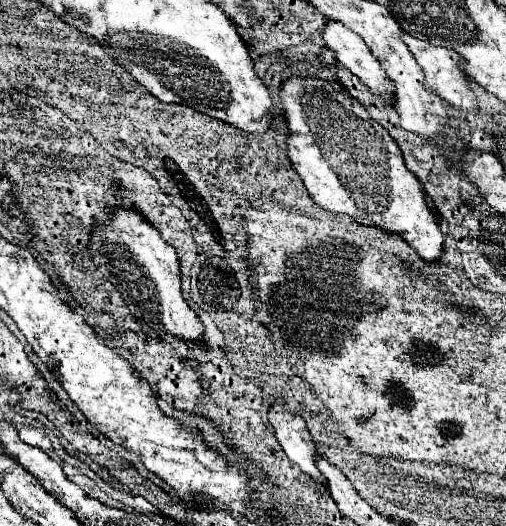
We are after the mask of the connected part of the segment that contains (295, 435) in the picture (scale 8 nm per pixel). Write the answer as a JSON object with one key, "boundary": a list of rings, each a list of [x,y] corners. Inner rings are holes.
{"boundary":[[[277,399],[273,403],[273,409],[269,411],[269,423],[273,425],[275,437],[281,443],[283,451],[287,453],[289,461],[299,465],[299,469],[305,471],[307,475],[311,475],[317,483],[325,485],[327,481],[315,465],[319,451],[315,447],[311,433],[305,427],[305,421],[297,415],[283,411],[283,399]]]}

